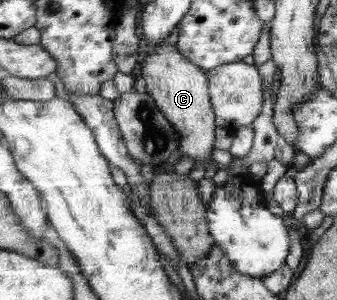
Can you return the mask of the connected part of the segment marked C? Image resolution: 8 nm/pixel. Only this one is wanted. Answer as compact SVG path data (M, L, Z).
M164 43L154 48L142 62L141 76L146 81L146 90L155 100L156 106L172 124L179 135L179 148L194 164L202 163L206 168L215 164L218 169L225 166L211 159L211 150L215 148L215 132L217 128L216 113L213 111L212 97L209 95L208 72L193 64L177 46Z

